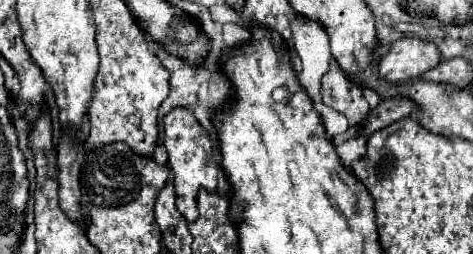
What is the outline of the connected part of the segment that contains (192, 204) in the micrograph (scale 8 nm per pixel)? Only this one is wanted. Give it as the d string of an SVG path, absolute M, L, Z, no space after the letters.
M174 108L166 114L164 118L164 146L168 150L168 166L174 172L174 186L176 186L176 208L180 214L188 220L194 222L198 216L196 208L196 194L200 188L206 190L216 190L216 176L218 176L218 164L214 158L214 148L208 130L192 116L190 110L186 108Z

